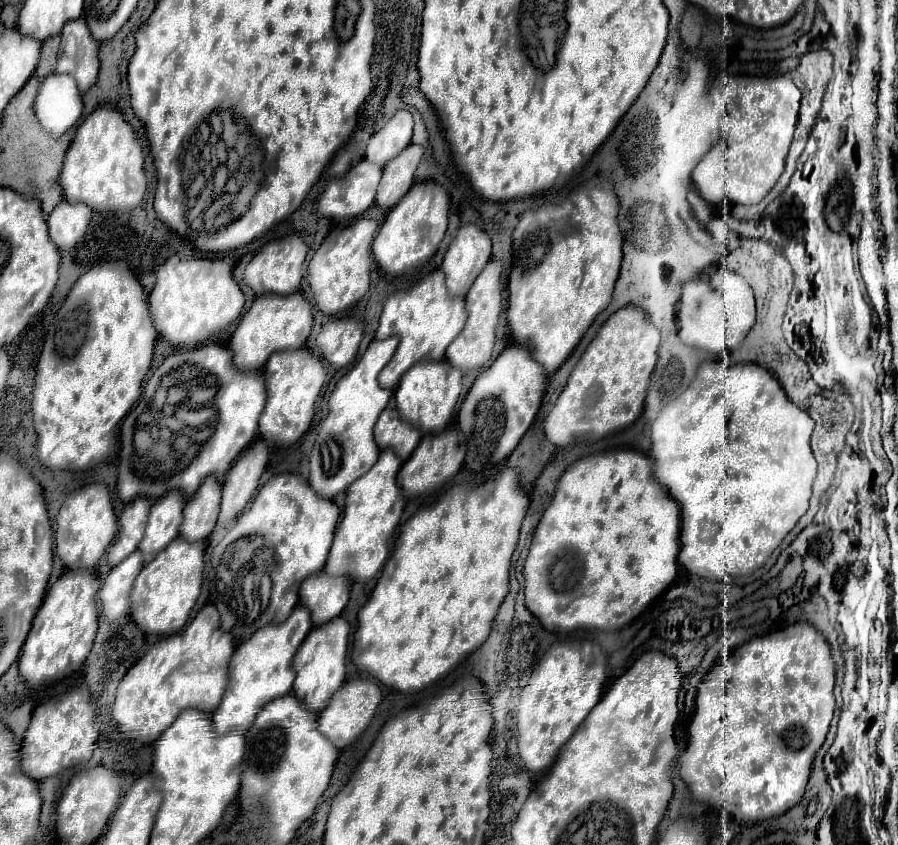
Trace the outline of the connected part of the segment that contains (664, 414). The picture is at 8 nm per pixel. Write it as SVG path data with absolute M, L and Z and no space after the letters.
M707 362L699 368L697 378L689 384L689 388L677 396L673 402L669 402L657 416L657 420L651 426L651 456L653 456L653 474L657 482L671 494L673 500L681 504L681 552L679 562L691 572L701 578L721 578L725 574L739 576L739 574L751 574L757 568L765 564L765 560L773 554L773 550L783 542L783 538L793 530L797 520L807 512L809 498L811 498L811 486L815 480L817 464L809 446L809 438L813 434L813 418L809 412L797 408L789 398L785 396L781 384L763 368L757 364L735 364L735 366L719 366L717 362Z

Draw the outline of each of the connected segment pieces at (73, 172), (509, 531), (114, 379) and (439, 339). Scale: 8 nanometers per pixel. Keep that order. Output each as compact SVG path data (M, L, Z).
M99 106L83 120L65 154L59 184L69 202L85 202L97 212L133 210L143 200L147 178L143 172L141 144L119 110Z
M505 468L501 470L493 480L487 480L481 486L465 486L465 484L457 484L453 486L445 496L441 496L433 506L427 506L419 512L415 512L403 526L401 526L401 534L397 538L395 550L391 554L391 558L387 560L381 578L369 598L369 602L361 608L359 612L359 628L355 632L353 638L353 662L357 664L359 670L373 674L379 682L383 682L389 688L395 688L399 692L413 692L413 690L421 690L423 686L431 684L433 680L437 680L441 674L449 672L459 660L463 660L465 656L469 656L471 652L475 652L491 634L491 626L495 620L495 614L499 610L499 606L503 604L507 592L509 592L509 566L511 566L511 556L515 552L517 546L517 538L519 538L519 528L523 524L523 518L527 514L529 508L529 496L527 492L521 488L519 484L519 472L515 468Z
M111 260L111 262L103 262L93 266L91 270L87 270L83 276L79 276L79 280L73 284L67 300L63 302L63 306L59 308L59 312L53 318L53 324L49 328L49 336L45 340L43 352L39 356L39 364L37 364L37 376L35 376L35 388L33 388L33 402L31 402L31 412L33 412L33 424L35 424L35 432L37 432L37 458L41 460L41 464L45 468L51 470L69 470L69 472L79 472L79 470L87 470L93 468L101 462L105 462L111 454L115 454L117 450L117 440L115 440L115 428L117 424L125 418L125 414L129 412L129 408L137 402L139 394L141 394L141 382L147 374L147 370L151 368L151 358L153 358L153 348L155 348L155 340L157 340L157 330L153 328L153 318L149 312L149 304L147 304L147 294L143 292L143 286L139 284L139 280L133 276L133 272L129 270L129 266L123 264L123 260Z
M433 270L423 278L419 278L407 290L397 290L395 294L391 294L383 304L375 338L383 340L389 336L399 336L399 346L391 362L381 370L379 384L383 384L383 388L393 390L399 384L403 372L409 370L417 360L443 358L447 346L455 340L455 336L465 326L465 320L467 320L465 300L449 296L445 288L445 274L441 270Z

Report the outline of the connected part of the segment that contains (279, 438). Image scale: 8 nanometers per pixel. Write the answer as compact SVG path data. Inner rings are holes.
M307 348L275 352L265 364L267 404L259 418L259 432L271 446L291 446L311 426L315 416L315 400L325 384L325 364Z

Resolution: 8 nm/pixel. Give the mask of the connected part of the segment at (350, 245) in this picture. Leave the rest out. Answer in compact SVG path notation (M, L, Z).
M359 218L349 226L339 226L329 232L319 250L309 262L309 284L313 288L315 302L323 314L335 316L349 306L357 304L369 290L369 272L373 264L371 244L379 230L375 218Z

